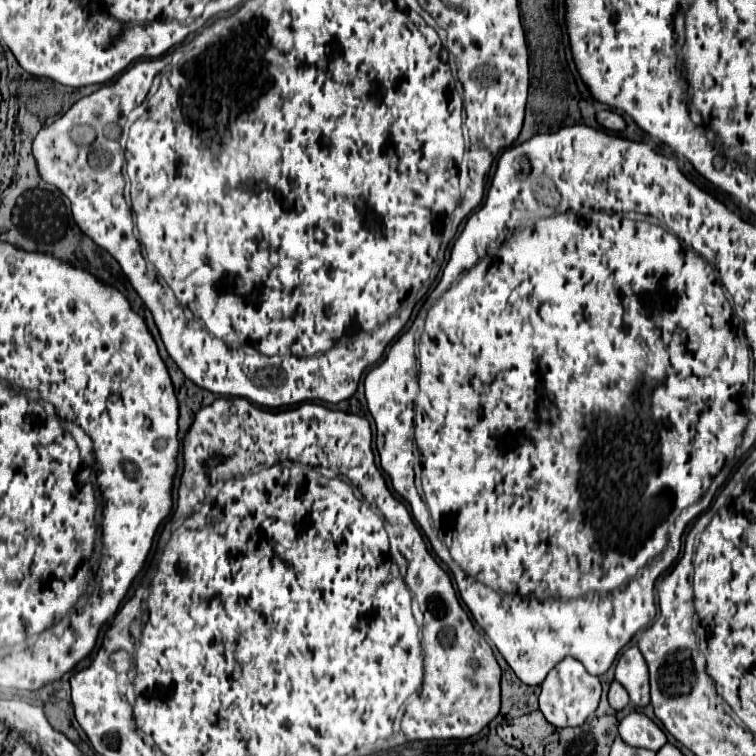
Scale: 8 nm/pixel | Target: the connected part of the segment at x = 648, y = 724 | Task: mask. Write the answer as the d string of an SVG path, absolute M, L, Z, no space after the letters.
M630 712L618 726L620 738L632 748L658 752L666 744L666 734L644 714Z

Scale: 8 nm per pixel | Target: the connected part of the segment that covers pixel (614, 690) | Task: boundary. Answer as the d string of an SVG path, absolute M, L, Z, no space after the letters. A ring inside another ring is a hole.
M616 680L610 684L608 702L610 702L610 706L612 706L614 710L622 710L622 708L624 708L624 706L630 702L630 698L628 698L626 690L624 690L624 688L622 688L622 684L618 684Z

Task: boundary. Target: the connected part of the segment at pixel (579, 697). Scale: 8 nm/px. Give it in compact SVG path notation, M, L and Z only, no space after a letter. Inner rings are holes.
M564 658L560 664L556 664L546 680L542 682L542 694L540 694L540 712L544 718L554 724L556 728L566 726L582 726L586 718L598 708L600 700L600 680L586 672L586 668L574 660Z

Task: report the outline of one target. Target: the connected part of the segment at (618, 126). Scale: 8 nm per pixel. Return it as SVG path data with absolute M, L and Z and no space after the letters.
M610 110L598 112L598 122L600 122L604 128L608 128L608 130L616 130L616 132L620 132L620 130L626 128L624 118L622 118L620 114L616 114L616 112L610 112Z

